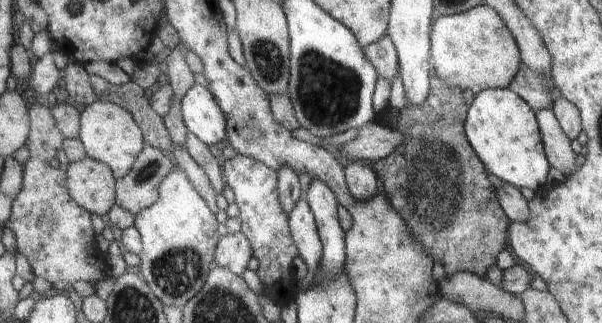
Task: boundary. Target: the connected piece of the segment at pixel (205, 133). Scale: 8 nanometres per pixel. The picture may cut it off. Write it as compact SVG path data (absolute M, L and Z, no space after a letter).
M194 85L185 93L182 105L187 128L207 146L229 141L225 113L208 87Z

